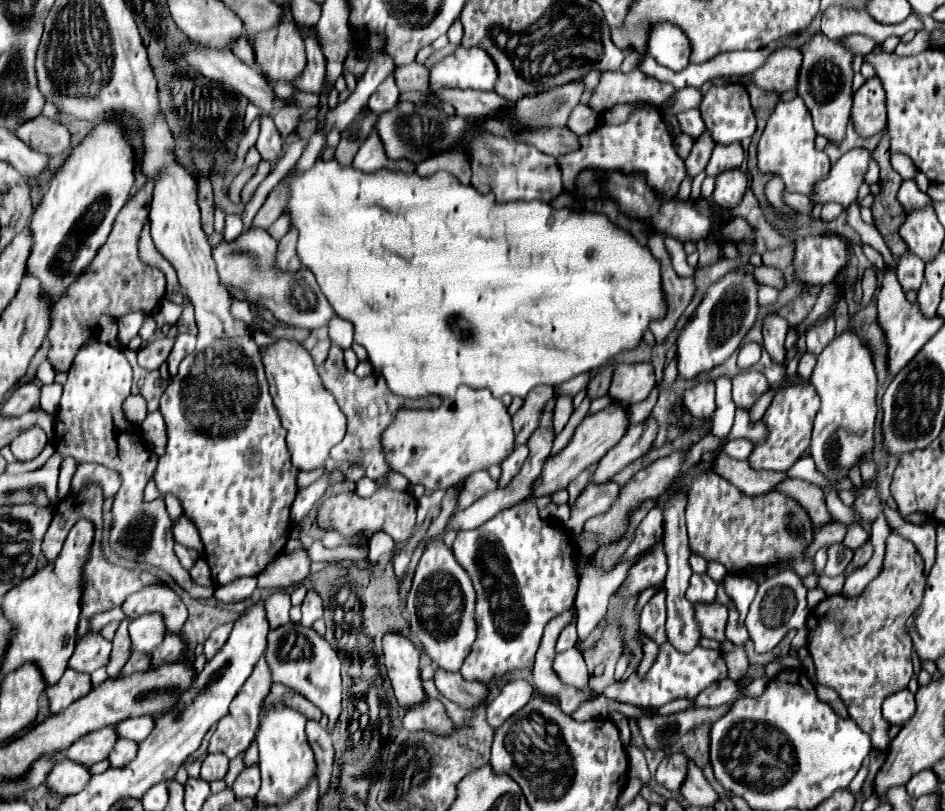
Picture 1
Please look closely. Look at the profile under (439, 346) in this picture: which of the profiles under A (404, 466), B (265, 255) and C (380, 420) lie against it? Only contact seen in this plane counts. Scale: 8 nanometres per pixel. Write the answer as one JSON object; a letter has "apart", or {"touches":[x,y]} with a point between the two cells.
{"A":{"touches":[474,388]},"B":{"touches":[320,288]},"C":{"touches":[403,396]}}

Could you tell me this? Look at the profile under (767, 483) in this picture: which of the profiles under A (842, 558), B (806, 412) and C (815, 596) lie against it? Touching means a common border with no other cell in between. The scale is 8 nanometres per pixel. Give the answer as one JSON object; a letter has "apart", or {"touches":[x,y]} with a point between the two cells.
{"A":"apart","B":{"touches":[763,469]},"C":"apart"}

